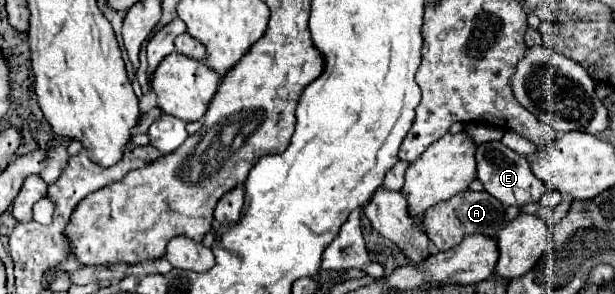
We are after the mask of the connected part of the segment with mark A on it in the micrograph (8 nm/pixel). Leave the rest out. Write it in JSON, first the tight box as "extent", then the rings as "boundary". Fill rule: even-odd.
{"extent":[424,192,506,250],"boundary":[[[460,192],[454,198],[446,200],[446,202],[438,202],[432,208],[428,208],[424,212],[424,232],[428,234],[430,242],[438,248],[438,250],[450,250],[454,246],[460,244],[460,240],[464,238],[464,234],[484,234],[484,236],[496,236],[502,226],[506,224],[504,218],[504,206],[490,196],[488,192]]]}

